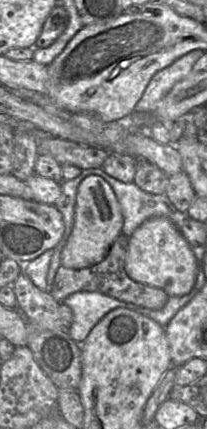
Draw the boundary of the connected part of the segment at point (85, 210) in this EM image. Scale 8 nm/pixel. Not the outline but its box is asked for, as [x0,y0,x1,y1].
[61,175,123,270]

